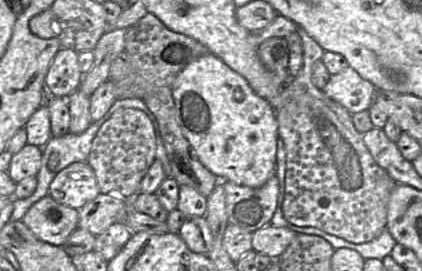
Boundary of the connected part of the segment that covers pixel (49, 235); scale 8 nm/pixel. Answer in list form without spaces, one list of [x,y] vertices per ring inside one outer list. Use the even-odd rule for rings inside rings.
[[[47,195],[33,204],[21,221],[40,240],[62,246],[78,227],[79,210],[60,204]]]

